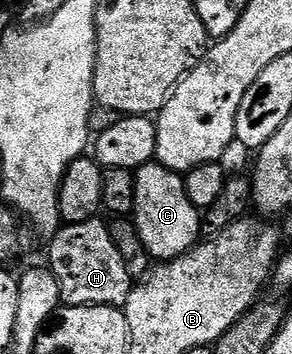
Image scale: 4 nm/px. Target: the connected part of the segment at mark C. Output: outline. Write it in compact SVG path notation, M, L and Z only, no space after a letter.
M158 162L147 163L137 169L134 185L134 220L140 243L153 255L153 260L177 259L197 243L201 242L202 211L186 197L184 175L166 169Z

